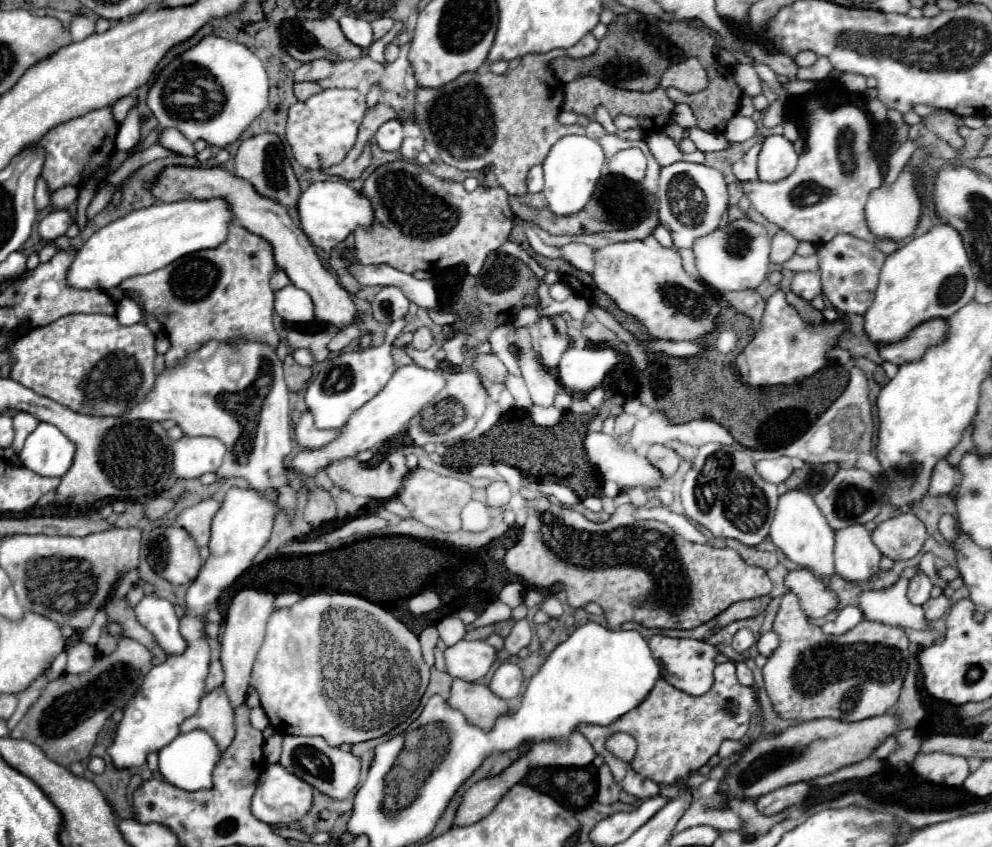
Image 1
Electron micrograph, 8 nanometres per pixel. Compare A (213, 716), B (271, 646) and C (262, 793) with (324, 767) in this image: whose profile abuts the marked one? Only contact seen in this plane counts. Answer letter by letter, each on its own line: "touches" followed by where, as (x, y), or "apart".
A: apart
B: touches (312, 735)
C: touches (298, 777)

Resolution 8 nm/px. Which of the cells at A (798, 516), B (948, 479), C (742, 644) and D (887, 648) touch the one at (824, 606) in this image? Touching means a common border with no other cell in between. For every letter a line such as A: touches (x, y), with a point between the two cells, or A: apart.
A: touches (812, 572)
B: apart
C: apart
D: touches (799, 605)

